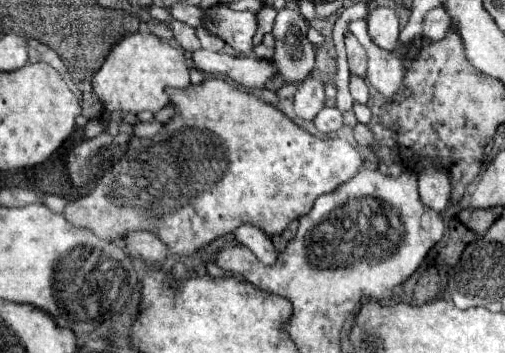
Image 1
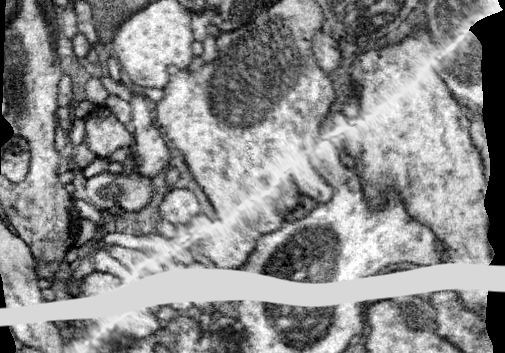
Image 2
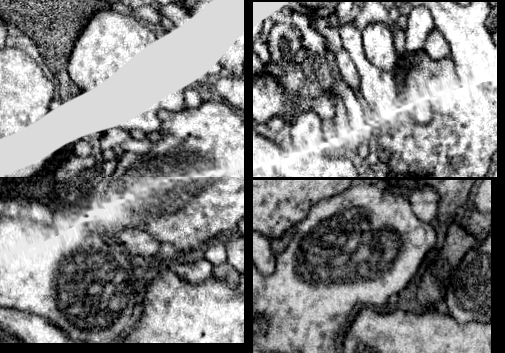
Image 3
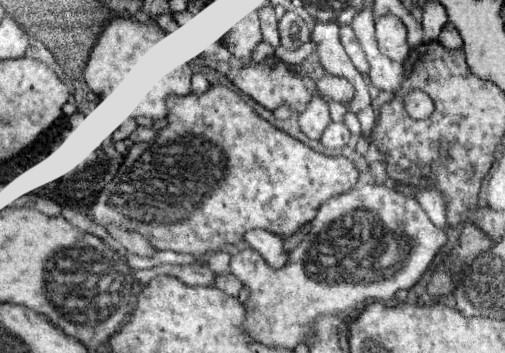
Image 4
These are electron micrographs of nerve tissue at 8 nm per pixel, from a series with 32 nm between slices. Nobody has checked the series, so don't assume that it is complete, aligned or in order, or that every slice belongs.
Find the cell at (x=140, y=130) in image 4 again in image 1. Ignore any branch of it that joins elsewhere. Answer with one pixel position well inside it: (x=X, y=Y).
(x=144, y=130)

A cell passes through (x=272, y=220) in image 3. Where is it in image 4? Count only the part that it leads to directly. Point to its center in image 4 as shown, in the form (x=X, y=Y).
(x=216, y=172)

